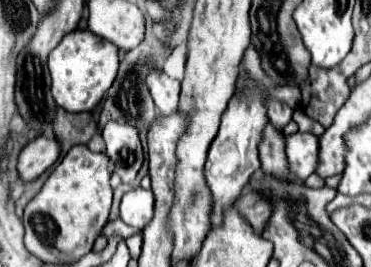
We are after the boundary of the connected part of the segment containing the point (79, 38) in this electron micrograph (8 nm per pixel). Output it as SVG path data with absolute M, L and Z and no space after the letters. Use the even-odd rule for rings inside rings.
M75 29L49 53L49 71L51 71L51 93L59 107L71 113L95 109L107 89L113 85L119 69L119 49L91 31Z

